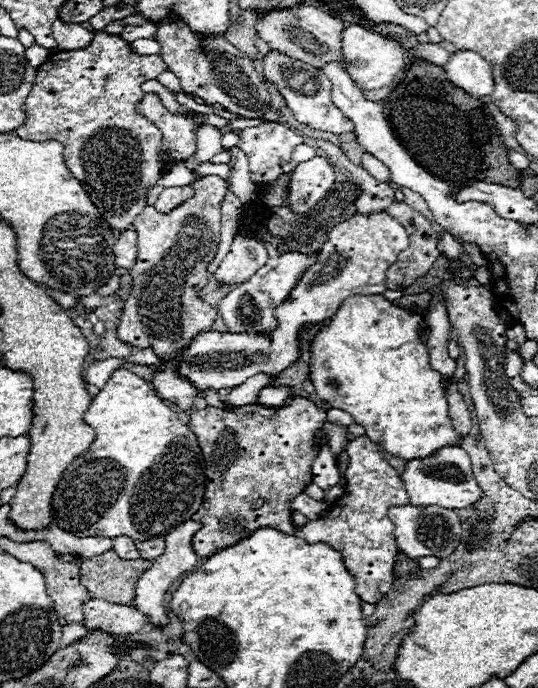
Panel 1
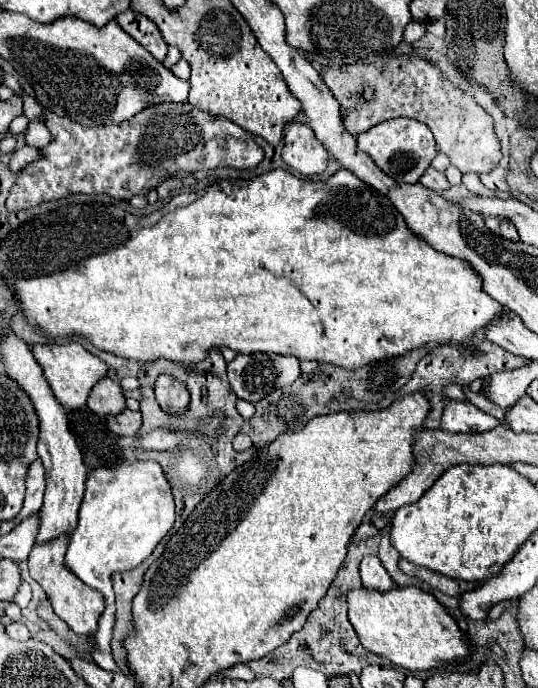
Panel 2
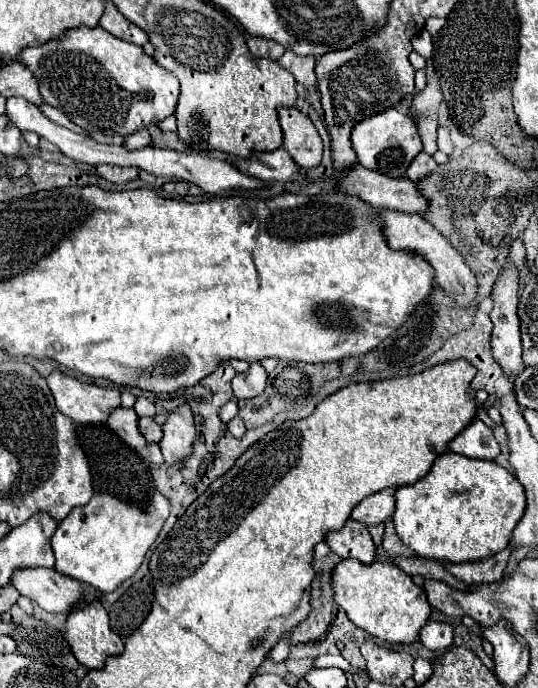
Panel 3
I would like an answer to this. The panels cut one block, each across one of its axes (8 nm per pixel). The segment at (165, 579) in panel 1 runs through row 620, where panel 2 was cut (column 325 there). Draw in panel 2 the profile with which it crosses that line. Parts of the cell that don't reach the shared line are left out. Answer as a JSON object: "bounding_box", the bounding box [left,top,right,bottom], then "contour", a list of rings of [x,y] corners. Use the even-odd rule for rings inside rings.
{"bounding_box":[282,122,328,176],"contour":[[[288,122],[284,126],[282,160],[304,176],[322,174],[328,166],[328,152],[312,134],[308,124]]]}

